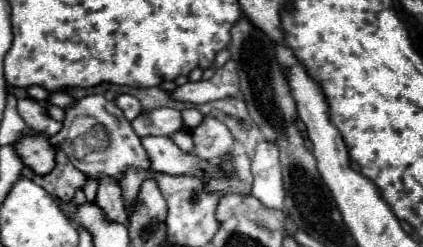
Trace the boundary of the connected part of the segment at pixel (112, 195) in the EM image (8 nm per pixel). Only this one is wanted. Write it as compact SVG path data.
M112 178L100 180L96 204L102 208L104 216L110 222L118 222L118 224L126 224L128 222L128 214L126 214L124 200L122 200L122 190L116 184L116 180L112 180Z

